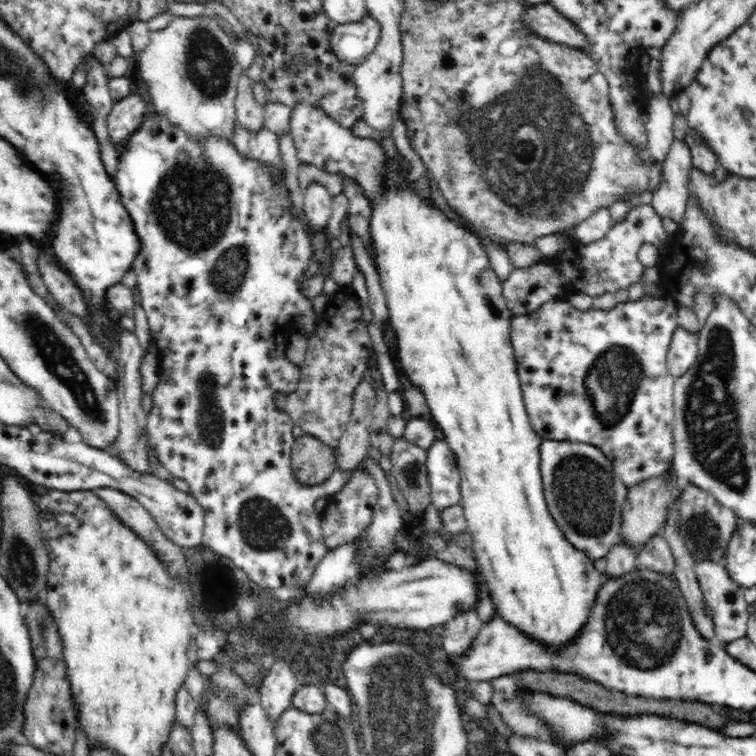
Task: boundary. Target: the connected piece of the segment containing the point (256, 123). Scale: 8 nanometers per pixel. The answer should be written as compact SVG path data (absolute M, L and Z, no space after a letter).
M248 75L240 76L235 100L235 117L239 126L248 128L252 132L258 132L265 126L264 109L254 99L252 83L253 80Z

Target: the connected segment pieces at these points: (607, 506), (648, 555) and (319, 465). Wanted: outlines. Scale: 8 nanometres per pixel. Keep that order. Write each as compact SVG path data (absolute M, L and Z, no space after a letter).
M544 438L540 442L540 472L548 510L564 537L578 550L586 552L588 558L594 561L604 558L612 546L621 542L621 508L629 490L616 477L612 462L599 448L588 443Z
M662 534L652 536L638 552L639 561L644 564L644 568L673 576L674 572L674 553L670 550L668 542Z
M312 435L295 438L291 450L291 467L296 479L307 486L323 485L336 471L333 447Z

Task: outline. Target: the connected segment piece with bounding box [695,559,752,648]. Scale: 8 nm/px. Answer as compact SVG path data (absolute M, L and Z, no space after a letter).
M700 560L696 562L695 571L705 603L709 609L709 615L713 620L715 638L718 640L717 645L723 648L728 642L747 636L747 623L752 614L749 612L749 604L744 599L745 587L741 587L730 578L724 561Z

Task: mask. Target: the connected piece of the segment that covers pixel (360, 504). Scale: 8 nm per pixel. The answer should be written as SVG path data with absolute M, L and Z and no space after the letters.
M360 469L352 474L351 480L334 495L326 498L326 508L321 515L321 529L328 550L356 541L372 524L372 512L378 502L378 488L368 471Z

